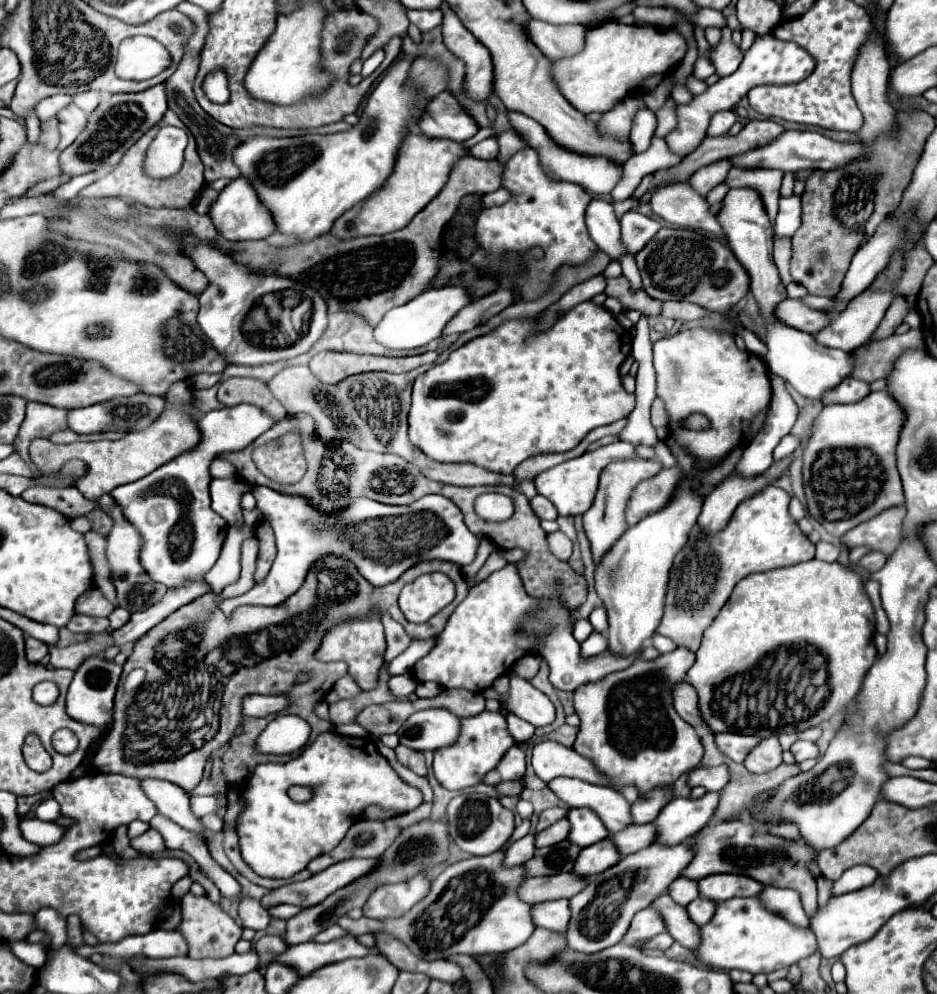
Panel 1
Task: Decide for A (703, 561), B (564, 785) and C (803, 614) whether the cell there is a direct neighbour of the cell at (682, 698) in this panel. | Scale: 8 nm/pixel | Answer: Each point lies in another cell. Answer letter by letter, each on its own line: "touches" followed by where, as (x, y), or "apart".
A: apart
B: apart
C: touches (698, 703)

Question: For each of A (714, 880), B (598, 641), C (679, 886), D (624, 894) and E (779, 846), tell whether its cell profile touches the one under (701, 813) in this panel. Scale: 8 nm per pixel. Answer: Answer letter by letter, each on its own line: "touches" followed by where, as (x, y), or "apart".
A: apart
B: apart
C: apart
D: touches (672, 844)
E: touches (701, 829)

